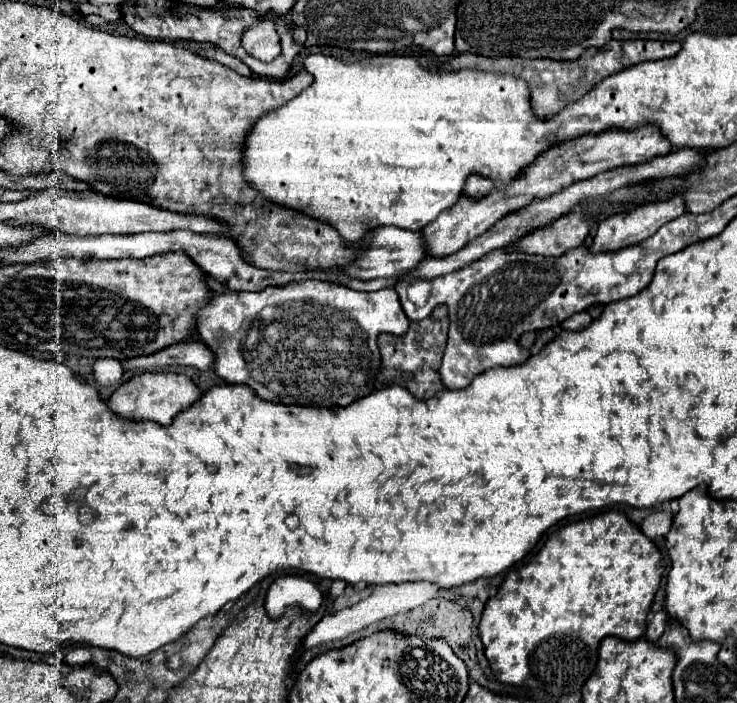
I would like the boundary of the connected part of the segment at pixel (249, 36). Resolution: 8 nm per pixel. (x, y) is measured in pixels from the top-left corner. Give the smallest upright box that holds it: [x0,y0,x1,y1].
[242,20,282,62]

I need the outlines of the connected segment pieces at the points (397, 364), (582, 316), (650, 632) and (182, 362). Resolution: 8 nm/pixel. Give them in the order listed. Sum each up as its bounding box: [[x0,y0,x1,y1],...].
[[376,304,448,400],[561,311,592,331],[644,610,668,642],[122,340,214,370]]

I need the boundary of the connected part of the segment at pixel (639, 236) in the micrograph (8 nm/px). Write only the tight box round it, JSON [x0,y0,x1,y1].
[590,196,686,252]

